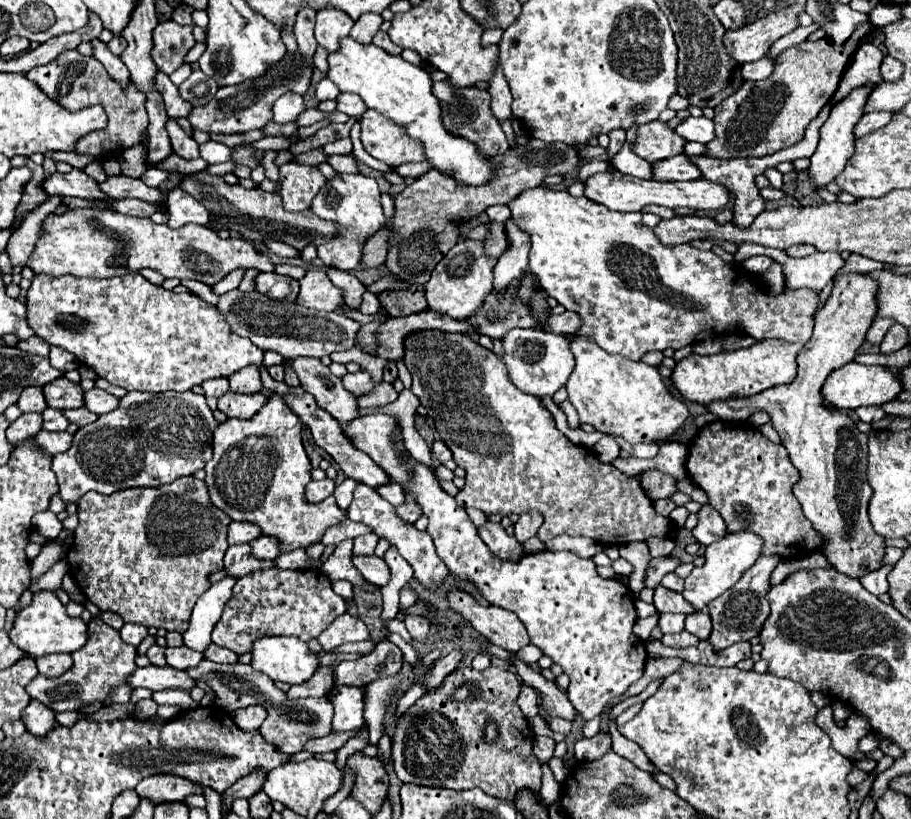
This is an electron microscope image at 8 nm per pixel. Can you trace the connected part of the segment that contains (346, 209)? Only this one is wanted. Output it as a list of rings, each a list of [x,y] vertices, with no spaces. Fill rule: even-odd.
[[[336,174],[316,194],[316,198],[312,202],[312,210],[320,218],[334,220],[340,226],[344,226],[342,236],[336,236],[330,242],[318,246],[318,258],[326,266],[334,266],[334,268],[340,268],[340,270],[346,270],[346,272],[360,270],[360,256],[362,256],[364,236],[378,230],[380,224],[384,222],[382,204],[380,204],[380,190],[378,190],[376,180],[368,178],[368,176],[362,176],[362,174]]]

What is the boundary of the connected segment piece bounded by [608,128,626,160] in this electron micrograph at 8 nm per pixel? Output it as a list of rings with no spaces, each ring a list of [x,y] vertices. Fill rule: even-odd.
[[[618,128],[618,130],[612,130],[610,134],[610,146],[608,146],[608,160],[622,148],[622,142],[624,142],[624,138],[626,138],[626,134],[624,134],[624,130],[622,128]]]

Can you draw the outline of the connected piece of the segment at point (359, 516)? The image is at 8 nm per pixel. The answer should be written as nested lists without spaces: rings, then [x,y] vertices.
[[[358,484],[354,490],[354,500],[348,506],[348,518],[354,522],[362,522],[366,526],[372,528],[374,534],[378,534],[380,538],[386,538],[390,544],[394,544],[398,548],[398,552],[402,554],[402,558],[406,558],[410,562],[410,566],[414,568],[414,576],[426,586],[426,588],[436,588],[440,580],[446,578],[448,568],[442,564],[442,560],[438,560],[438,554],[434,550],[432,538],[428,532],[420,532],[418,528],[414,528],[414,524],[404,522],[396,508],[386,502],[382,496],[378,496],[378,492],[366,484]]]

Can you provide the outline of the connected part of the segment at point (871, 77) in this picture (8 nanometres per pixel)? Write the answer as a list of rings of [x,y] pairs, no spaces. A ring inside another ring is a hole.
[[[868,42],[860,44],[858,52],[854,54],[854,64],[842,76],[842,82],[836,90],[836,94],[832,96],[832,102],[834,104],[840,102],[856,86],[864,86],[864,84],[870,84],[870,82],[882,82],[882,76],[880,76],[882,58],[884,58],[884,54],[874,44],[868,44]]]

